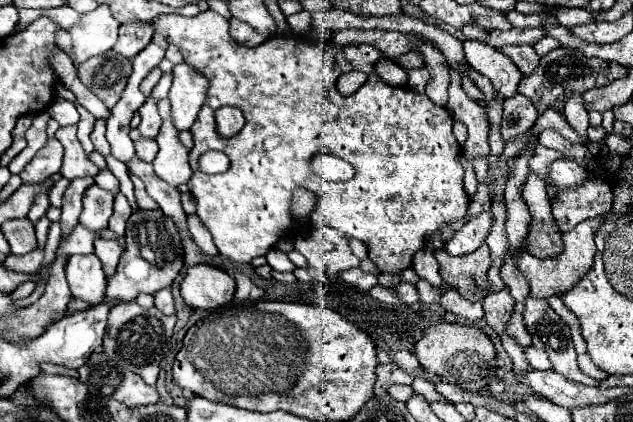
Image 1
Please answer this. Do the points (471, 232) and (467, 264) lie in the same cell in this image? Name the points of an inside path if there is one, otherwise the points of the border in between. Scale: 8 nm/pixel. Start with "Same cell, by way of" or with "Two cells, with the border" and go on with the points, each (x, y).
Two cells, with the border (443, 248), (453, 256), (462, 256), (473, 253), (485, 242)

